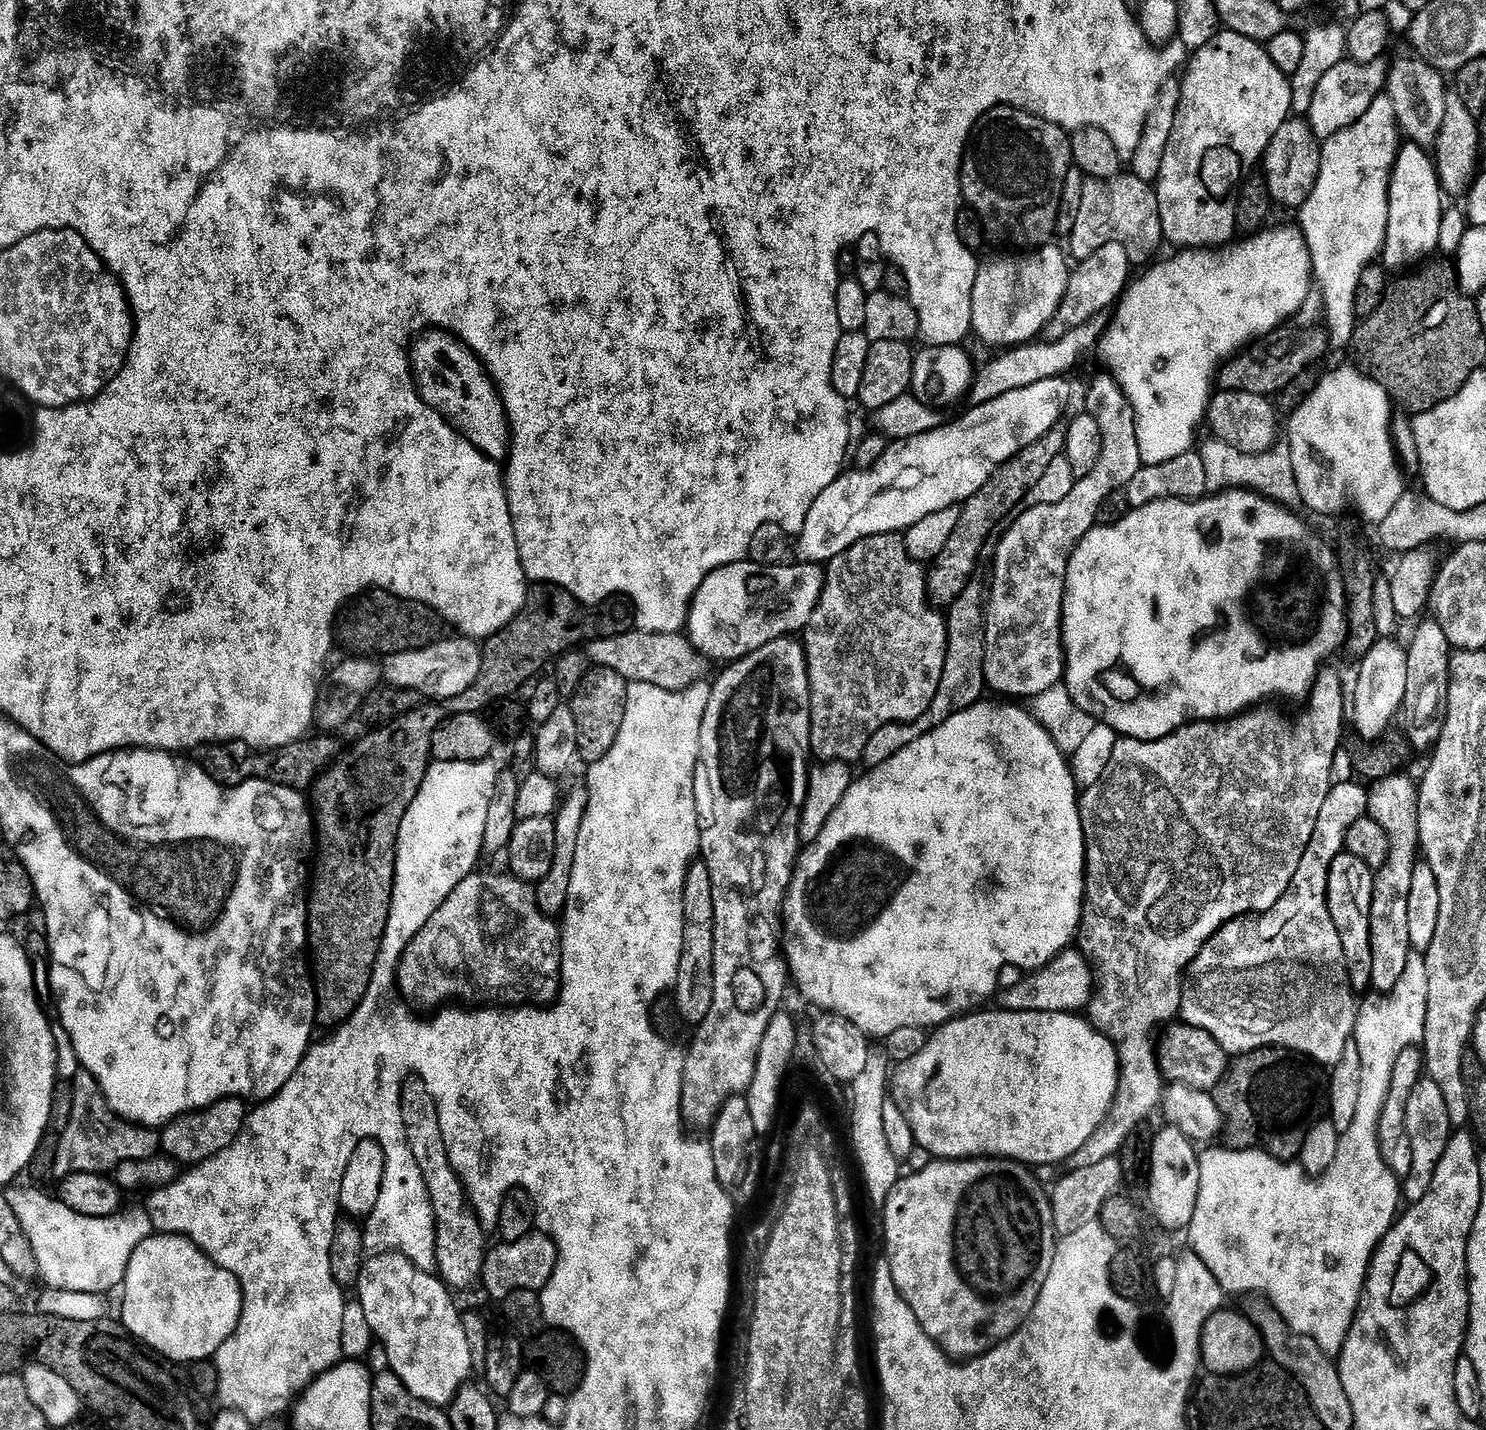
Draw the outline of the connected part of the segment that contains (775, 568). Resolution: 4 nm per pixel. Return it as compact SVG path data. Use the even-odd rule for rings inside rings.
M745 558L736 564L722 566L710 573L692 599L692 609L688 612L687 635L705 657L713 661L731 662L748 652L758 650L766 642L803 633L804 627L810 622L810 614L814 614L822 598L825 573L825 569L816 562L757 564L755 560Z

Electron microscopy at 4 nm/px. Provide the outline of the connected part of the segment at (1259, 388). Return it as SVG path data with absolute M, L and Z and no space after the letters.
M1323 323L1292 327L1281 326L1275 332L1269 333L1264 338L1264 352L1248 350L1227 361L1219 373L1219 383L1224 383L1221 385L1228 390L1243 389L1250 394L1269 398L1275 397L1275 392L1290 387L1315 360L1322 359L1330 352L1330 335Z

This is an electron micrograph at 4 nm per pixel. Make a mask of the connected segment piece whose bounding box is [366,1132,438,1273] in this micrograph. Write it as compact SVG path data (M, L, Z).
M388 1132L378 1133L379 1143L385 1154L385 1176L378 1194L377 1205L366 1217L366 1232L369 1237L381 1240L381 1245L399 1250L413 1260L424 1272L435 1273L436 1263L436 1215L424 1171L412 1156L412 1147L407 1140L388 1140Z

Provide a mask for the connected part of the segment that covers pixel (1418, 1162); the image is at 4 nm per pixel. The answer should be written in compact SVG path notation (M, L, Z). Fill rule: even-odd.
M1421 1078L1418 1086L1410 1090L1410 1098L1404 1103L1404 1128L1408 1131L1408 1148L1412 1151L1412 1165L1408 1168L1408 1177L1402 1180L1402 1196L1409 1205L1414 1205L1430 1190L1430 1182L1434 1178L1434 1170L1438 1170L1438 1162L1442 1162L1442 1154L1446 1154L1446 1146L1452 1140L1454 1129L1450 1122L1450 1114L1446 1111L1446 1097L1443 1096L1438 1082ZM1426 1112L1434 1112L1434 1130L1422 1128L1424 1122L1420 1116Z

